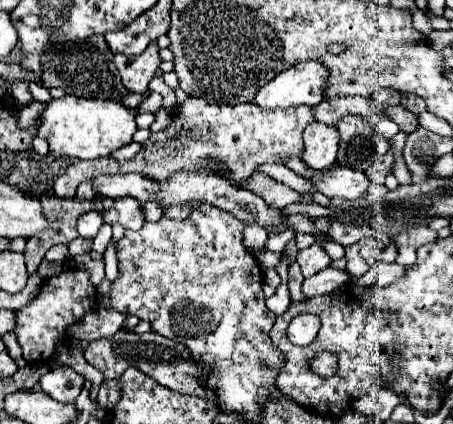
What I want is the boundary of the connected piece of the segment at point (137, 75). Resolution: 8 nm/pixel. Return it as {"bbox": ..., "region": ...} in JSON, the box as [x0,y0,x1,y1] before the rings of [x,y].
{"bbox":[113,41,161,93],"region":[[[153,41],[141,55],[137,55],[137,57],[115,55],[113,61],[119,69],[125,89],[131,93],[145,93],[151,79],[155,77],[155,71],[159,69],[161,57],[159,57],[157,43]]]}

